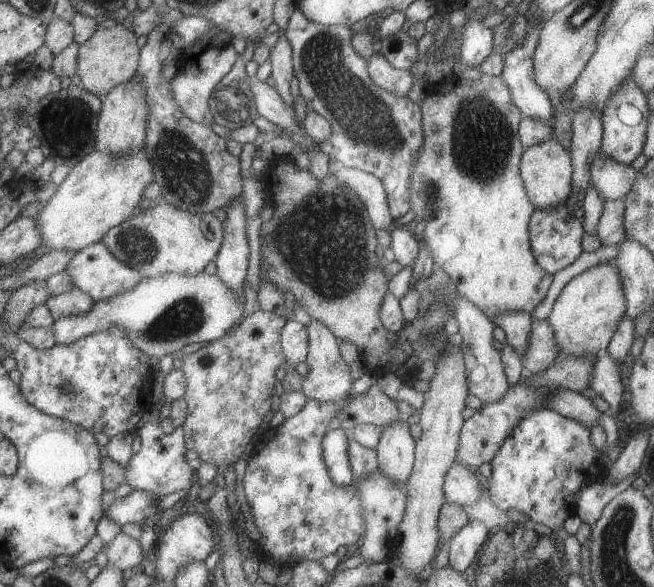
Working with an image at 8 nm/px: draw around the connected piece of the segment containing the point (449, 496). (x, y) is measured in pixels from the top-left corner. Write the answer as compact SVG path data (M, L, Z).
M459 462L445 473L444 485L442 486L447 503L455 503L461 506L475 504L486 492L479 484L478 477L469 470L469 467Z

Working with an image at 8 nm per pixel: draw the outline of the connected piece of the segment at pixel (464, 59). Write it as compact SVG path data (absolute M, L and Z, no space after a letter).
M483 18L465 20L461 27L459 60L463 66L478 67L492 53L492 29L483 25Z

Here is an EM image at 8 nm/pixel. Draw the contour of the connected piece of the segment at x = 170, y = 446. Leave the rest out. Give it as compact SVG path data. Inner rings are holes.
M151 406L139 421L136 434L141 439L140 450L131 456L124 468L124 483L132 489L146 490L156 494L158 498L177 490L189 490L193 469L186 461L186 446L181 428L173 429L171 434L165 435L161 431L158 409Z

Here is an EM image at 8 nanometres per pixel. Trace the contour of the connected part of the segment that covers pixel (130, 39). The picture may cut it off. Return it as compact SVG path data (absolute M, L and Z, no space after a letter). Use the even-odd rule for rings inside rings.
M121 23L109 29L97 28L85 41L78 45L76 73L80 76L80 85L90 93L102 97L114 86L128 81L136 73L139 49L135 45L136 34Z

